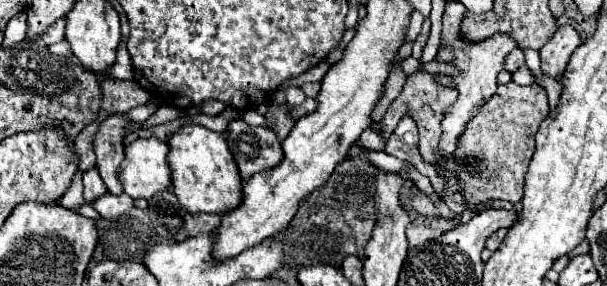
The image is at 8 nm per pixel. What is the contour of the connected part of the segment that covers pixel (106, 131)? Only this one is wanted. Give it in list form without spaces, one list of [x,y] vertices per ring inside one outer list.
[[[112,114],[106,122],[100,124],[100,134],[96,134],[94,154],[96,154],[96,168],[108,188],[110,194],[124,194],[124,186],[118,178],[120,166],[124,162],[124,126],[130,122],[126,114]]]

